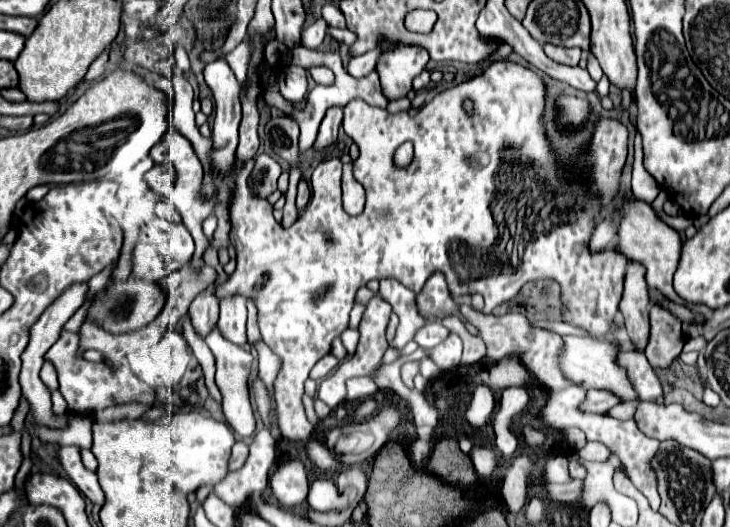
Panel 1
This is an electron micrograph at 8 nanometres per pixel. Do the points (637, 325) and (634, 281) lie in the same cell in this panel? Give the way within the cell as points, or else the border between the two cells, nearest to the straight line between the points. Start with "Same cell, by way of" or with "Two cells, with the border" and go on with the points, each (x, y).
Same cell, by way of (630, 303)

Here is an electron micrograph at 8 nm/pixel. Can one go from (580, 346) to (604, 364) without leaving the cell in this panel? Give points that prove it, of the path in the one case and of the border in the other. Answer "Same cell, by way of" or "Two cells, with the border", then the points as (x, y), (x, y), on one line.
Same cell, by way of (593, 355)

